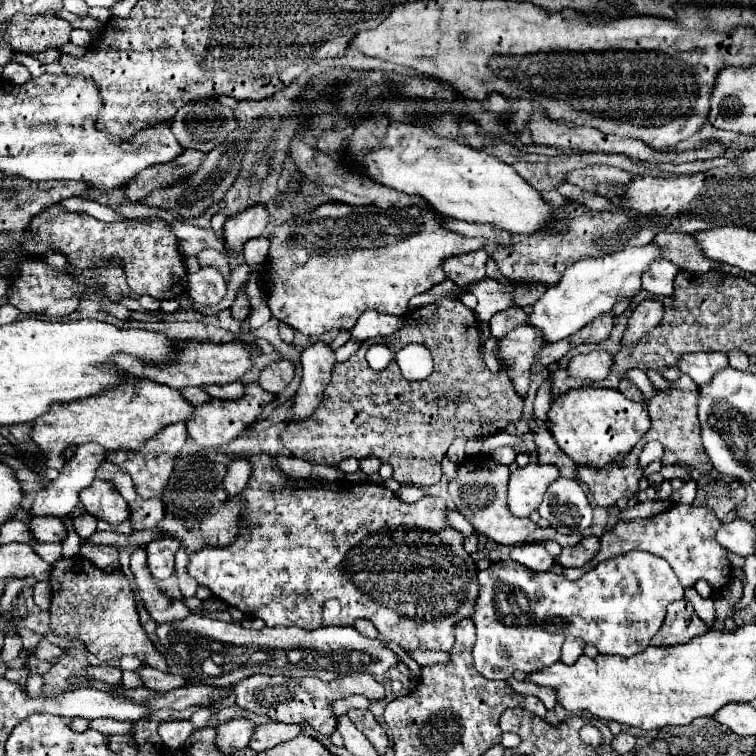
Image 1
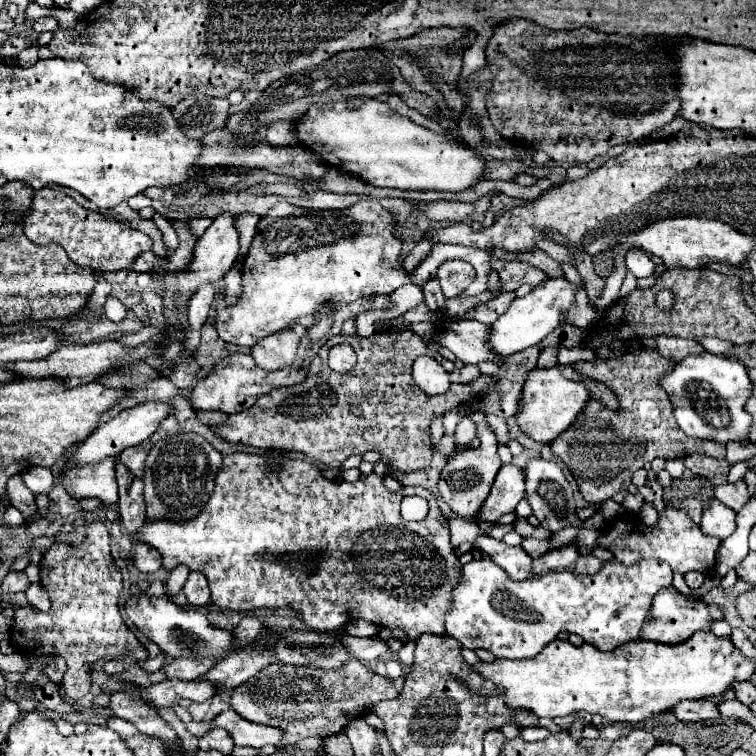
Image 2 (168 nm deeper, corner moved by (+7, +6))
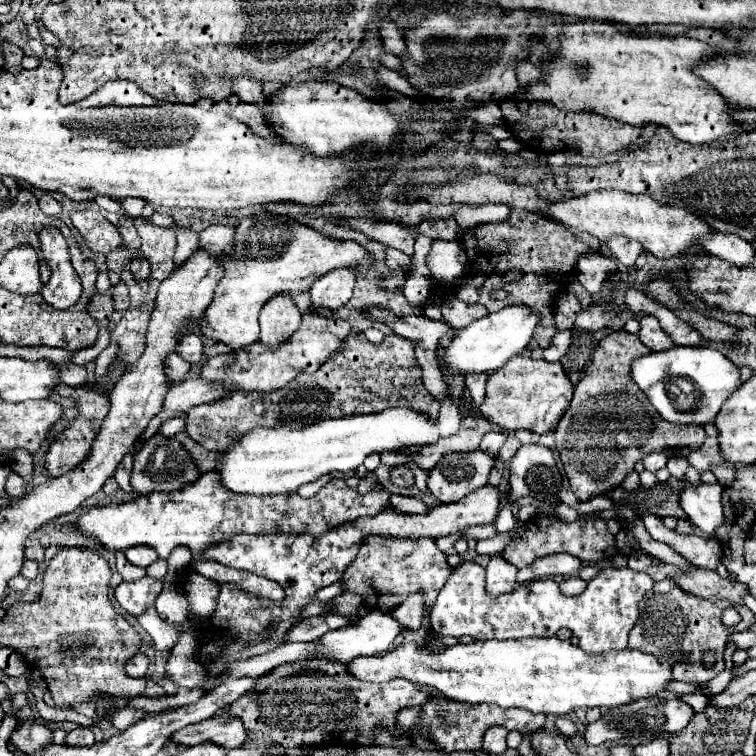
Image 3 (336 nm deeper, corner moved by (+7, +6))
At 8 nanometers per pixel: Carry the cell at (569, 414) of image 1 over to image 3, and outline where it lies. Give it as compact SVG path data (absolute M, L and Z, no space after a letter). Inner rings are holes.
M513 356L503 368L491 372L485 382L485 400L471 404L471 412L485 420L491 420L507 430L531 430L537 434L549 434L555 430L561 416L569 408L573 396L573 384L563 372L559 362L533 360L527 356Z

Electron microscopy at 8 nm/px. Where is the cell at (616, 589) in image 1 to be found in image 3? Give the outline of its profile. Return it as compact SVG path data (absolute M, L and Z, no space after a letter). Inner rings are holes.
M463 562L457 568L453 568L451 576L447 578L445 586L441 588L433 610L429 614L431 618L431 630L443 636L471 636L473 640L509 640L509 638L527 638L539 636L539 638L549 638L555 636L557 630L569 628L579 640L583 652L587 654L607 654L611 650L625 650L627 648L627 638L629 632L639 616L637 604L643 600L643 596L651 590L653 580L645 572L635 572L631 568L603 568L599 574L587 584L585 592L571 598L563 596L559 592L557 582L553 580L535 580L519 590L507 592L503 596L489 596L485 592L485 570L477 562Z

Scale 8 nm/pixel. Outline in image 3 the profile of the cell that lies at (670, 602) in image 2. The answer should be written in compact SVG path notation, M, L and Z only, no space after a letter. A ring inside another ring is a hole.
M661 580L653 584L653 590L647 592L647 596L639 604L639 620L635 622L635 628L631 628L629 634L629 650L643 650L647 654L653 654L657 660L671 660L687 656L687 664L679 664L673 672L675 680L679 682L697 682L705 684L713 680L723 668L723 652L727 638L735 632L745 632L755 624L755 614L741 602L731 604L741 614L741 622L733 628L725 628L721 624L721 614L727 604L709 602L705 598L697 598L693 594L683 592L673 580ZM707 650L713 650L717 656L717 662L713 668L703 668L701 658Z

